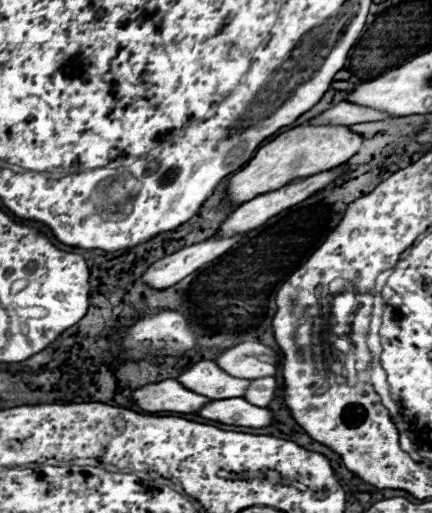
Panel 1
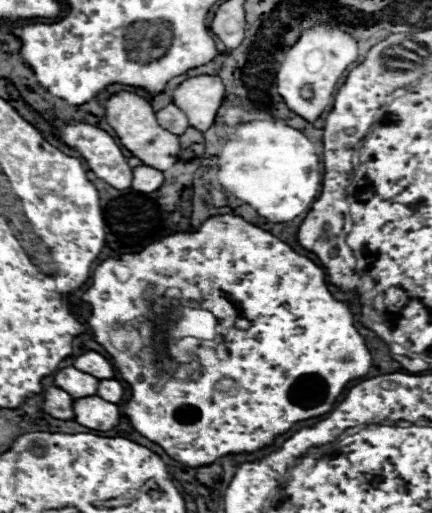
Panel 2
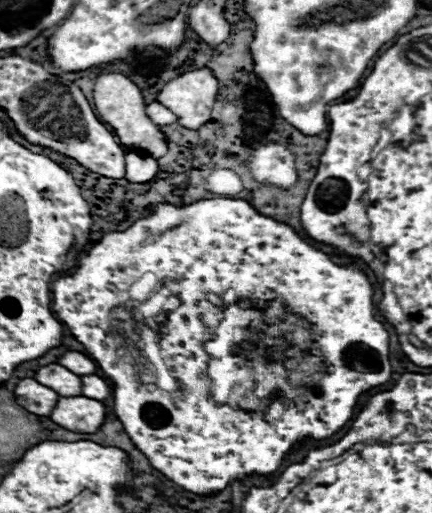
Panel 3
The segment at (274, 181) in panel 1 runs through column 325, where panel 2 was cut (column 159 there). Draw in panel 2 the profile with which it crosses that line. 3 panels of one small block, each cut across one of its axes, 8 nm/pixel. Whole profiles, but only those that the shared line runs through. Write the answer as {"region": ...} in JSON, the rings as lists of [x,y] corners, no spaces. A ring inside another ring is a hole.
{"region":[[[116,92],[106,104],[106,122],[114,128],[122,146],[128,148],[136,158],[140,158],[146,166],[152,166],[160,172],[168,170],[180,156],[180,138],[168,130],[164,130],[156,122],[156,112],[152,106],[130,92]]]}

